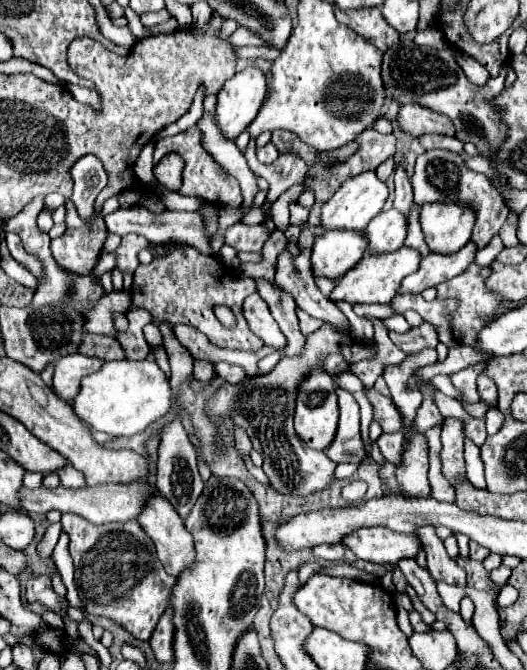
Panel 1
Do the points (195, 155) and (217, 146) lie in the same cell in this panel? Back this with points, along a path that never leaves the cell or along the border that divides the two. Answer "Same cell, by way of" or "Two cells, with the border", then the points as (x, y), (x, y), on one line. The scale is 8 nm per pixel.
Two cells, with the border (195, 126), (201, 132), (203, 149), (206, 149), (207, 153), (210, 153), (211, 157), (240, 183), (240, 188), (242, 188), (242, 204), (239, 206)

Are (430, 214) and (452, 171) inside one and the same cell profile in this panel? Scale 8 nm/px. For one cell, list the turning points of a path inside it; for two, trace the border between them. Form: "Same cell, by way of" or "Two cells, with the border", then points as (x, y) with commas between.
Two cells, with the border (421, 206), (433, 203), (458, 203), (459, 205), (464, 205), (468, 208), (471, 208), (475, 212), (475, 224), (472, 230), (472, 237), (470, 242)

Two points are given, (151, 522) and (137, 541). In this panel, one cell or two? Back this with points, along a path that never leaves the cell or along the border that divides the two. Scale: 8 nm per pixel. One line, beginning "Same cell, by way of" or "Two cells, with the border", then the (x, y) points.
Two cells, with the border (138, 520), (143, 531), (153, 540), (156, 556), (163, 564), (165, 571), (176, 578)

